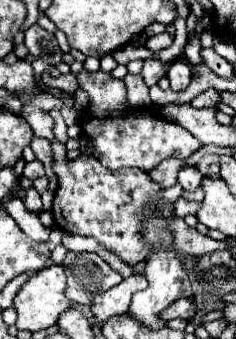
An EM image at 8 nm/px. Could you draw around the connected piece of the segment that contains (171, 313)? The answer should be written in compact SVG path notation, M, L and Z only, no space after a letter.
M178 299L168 309L164 309L160 313L160 319L162 321L170 321L170 319L176 319L176 317L190 319L190 317L194 317L194 313L196 313L196 307L188 299Z

